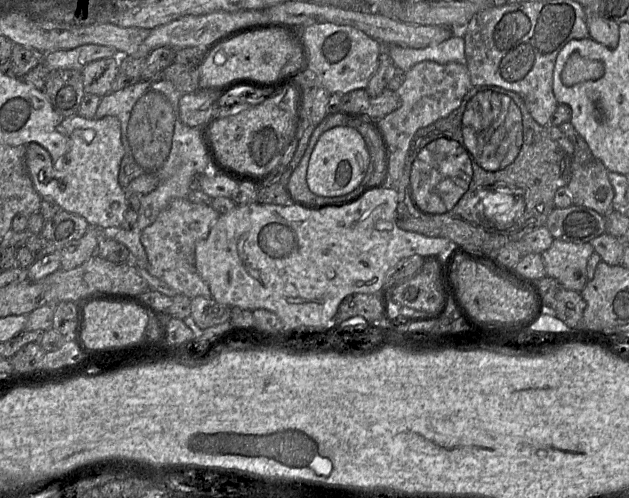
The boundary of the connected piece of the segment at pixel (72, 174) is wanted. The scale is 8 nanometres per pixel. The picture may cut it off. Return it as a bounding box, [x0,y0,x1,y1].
[25,114,128,232]

